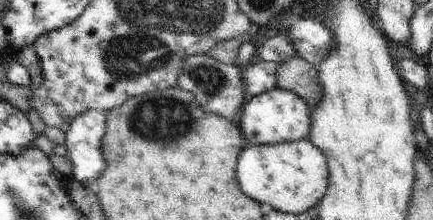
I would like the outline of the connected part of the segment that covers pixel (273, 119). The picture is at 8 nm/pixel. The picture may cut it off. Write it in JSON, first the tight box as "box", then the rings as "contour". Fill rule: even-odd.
{"box":[236,86,312,144],"contour":[[[279,86],[247,100],[236,120],[243,135],[252,144],[282,144],[308,139],[312,124],[312,111],[304,99],[291,90]]]}

